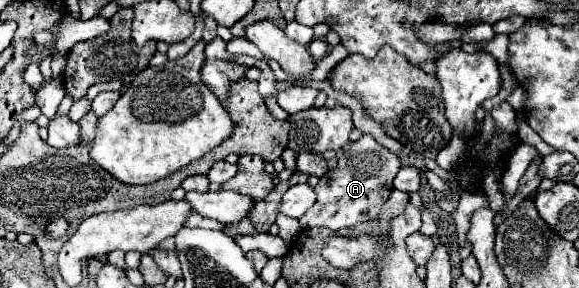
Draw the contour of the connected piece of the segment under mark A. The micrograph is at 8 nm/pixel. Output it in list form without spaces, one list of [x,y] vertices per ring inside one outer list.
[[[364,134],[356,142],[348,142],[338,154],[338,166],[328,170],[318,186],[314,206],[300,218],[302,228],[352,228],[362,222],[376,220],[382,204],[392,192],[392,180],[400,170],[400,160],[386,148],[382,148],[370,134]]]

